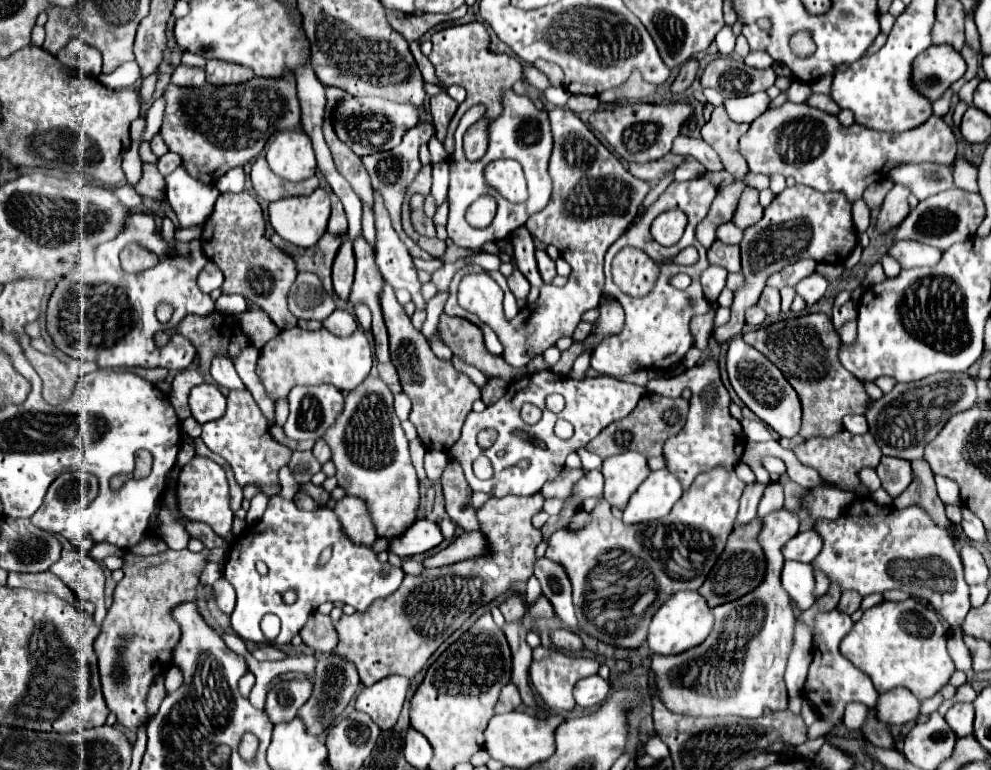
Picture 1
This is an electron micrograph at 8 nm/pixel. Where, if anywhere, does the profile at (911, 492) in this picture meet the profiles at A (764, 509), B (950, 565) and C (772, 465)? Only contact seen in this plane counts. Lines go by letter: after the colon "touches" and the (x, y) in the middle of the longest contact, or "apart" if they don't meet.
A: apart
B: touches (931, 518)
C: apart

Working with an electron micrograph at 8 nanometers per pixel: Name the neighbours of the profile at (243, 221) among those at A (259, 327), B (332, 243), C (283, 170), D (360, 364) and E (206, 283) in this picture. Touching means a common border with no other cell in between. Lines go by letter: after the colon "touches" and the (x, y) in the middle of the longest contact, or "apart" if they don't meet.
A: touches (268, 315)
B: touches (287, 254)
C: apart
D: touches (289, 328)
E: touches (220, 269)

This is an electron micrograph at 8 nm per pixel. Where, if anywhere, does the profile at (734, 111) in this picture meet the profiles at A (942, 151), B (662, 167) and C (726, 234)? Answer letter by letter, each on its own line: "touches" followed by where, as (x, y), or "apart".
A: touches (759, 116)
B: apart
C: apart

